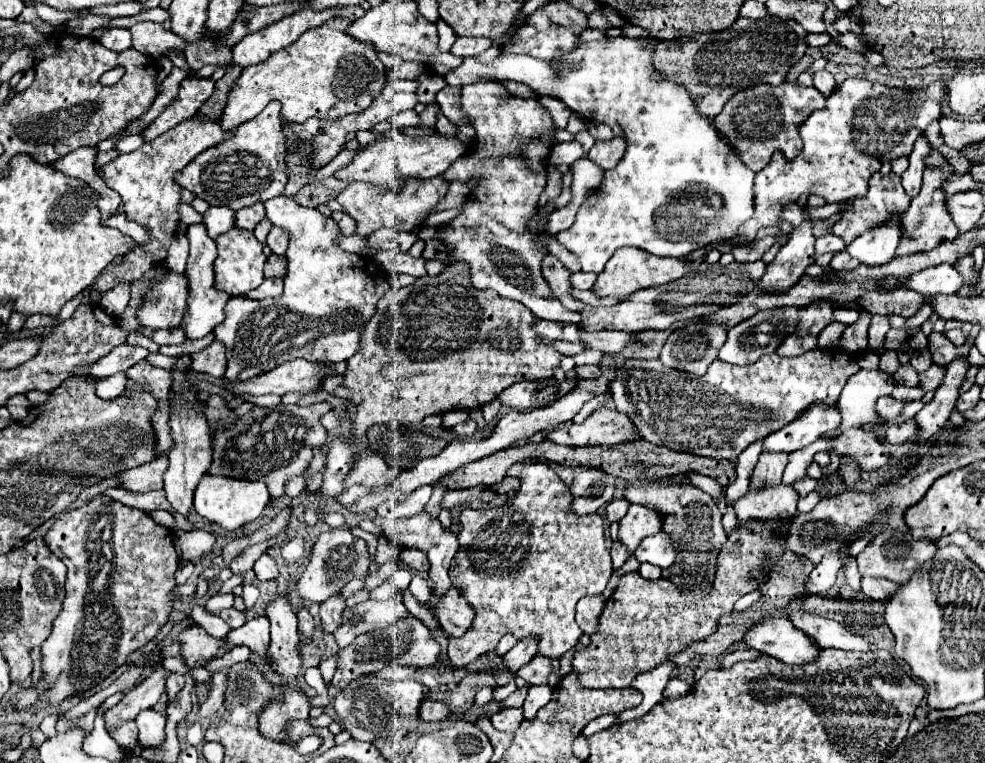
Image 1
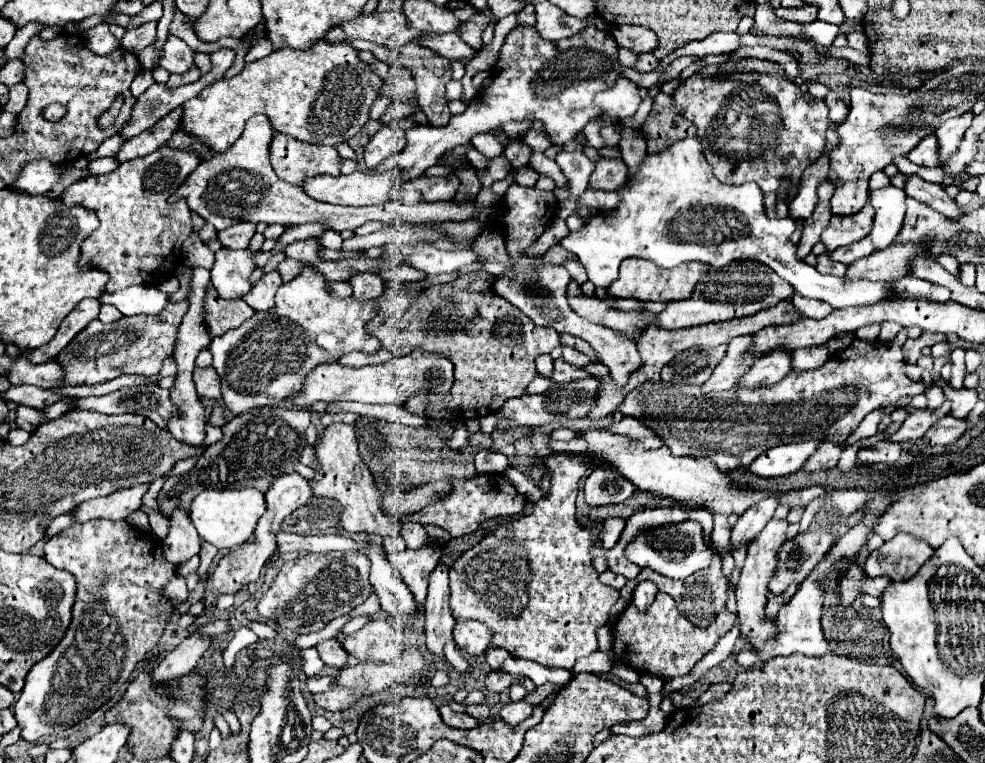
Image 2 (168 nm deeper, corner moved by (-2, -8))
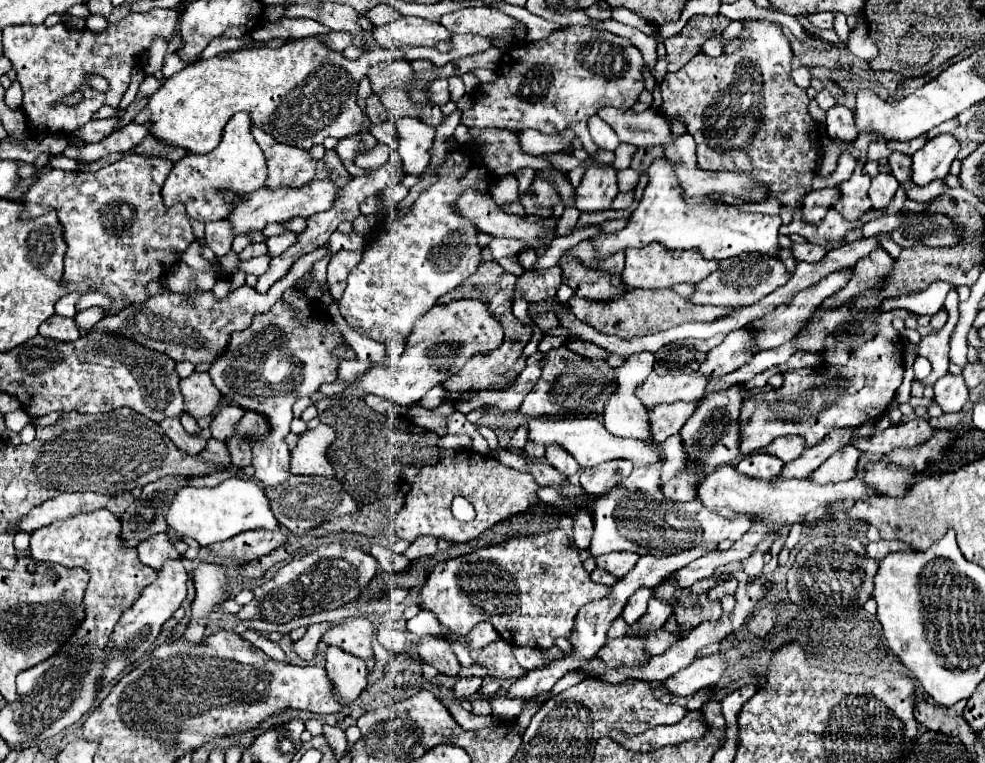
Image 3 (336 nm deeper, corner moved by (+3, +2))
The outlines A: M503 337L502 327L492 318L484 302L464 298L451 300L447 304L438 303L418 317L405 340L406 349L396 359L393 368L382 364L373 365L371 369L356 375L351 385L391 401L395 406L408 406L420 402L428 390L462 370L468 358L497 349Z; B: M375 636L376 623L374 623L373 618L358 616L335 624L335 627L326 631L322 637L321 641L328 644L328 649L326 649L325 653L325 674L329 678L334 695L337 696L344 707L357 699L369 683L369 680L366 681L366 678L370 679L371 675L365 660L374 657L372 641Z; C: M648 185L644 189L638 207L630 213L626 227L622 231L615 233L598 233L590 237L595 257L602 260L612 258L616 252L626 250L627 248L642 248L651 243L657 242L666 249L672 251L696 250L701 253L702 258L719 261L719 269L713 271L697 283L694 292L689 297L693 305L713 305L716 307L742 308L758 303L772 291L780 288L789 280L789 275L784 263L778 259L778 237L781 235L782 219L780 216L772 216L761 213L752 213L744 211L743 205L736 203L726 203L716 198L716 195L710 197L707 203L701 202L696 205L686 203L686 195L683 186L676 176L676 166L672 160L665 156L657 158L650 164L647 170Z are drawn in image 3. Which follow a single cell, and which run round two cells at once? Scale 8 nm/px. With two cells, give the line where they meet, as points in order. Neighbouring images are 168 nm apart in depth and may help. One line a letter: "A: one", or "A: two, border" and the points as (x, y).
A: one
B: two, border (328, 646), (330, 644), (335, 645), (349, 654), (364, 660)
C: two, border (777, 259), (759, 252), (750, 252), (718, 260)

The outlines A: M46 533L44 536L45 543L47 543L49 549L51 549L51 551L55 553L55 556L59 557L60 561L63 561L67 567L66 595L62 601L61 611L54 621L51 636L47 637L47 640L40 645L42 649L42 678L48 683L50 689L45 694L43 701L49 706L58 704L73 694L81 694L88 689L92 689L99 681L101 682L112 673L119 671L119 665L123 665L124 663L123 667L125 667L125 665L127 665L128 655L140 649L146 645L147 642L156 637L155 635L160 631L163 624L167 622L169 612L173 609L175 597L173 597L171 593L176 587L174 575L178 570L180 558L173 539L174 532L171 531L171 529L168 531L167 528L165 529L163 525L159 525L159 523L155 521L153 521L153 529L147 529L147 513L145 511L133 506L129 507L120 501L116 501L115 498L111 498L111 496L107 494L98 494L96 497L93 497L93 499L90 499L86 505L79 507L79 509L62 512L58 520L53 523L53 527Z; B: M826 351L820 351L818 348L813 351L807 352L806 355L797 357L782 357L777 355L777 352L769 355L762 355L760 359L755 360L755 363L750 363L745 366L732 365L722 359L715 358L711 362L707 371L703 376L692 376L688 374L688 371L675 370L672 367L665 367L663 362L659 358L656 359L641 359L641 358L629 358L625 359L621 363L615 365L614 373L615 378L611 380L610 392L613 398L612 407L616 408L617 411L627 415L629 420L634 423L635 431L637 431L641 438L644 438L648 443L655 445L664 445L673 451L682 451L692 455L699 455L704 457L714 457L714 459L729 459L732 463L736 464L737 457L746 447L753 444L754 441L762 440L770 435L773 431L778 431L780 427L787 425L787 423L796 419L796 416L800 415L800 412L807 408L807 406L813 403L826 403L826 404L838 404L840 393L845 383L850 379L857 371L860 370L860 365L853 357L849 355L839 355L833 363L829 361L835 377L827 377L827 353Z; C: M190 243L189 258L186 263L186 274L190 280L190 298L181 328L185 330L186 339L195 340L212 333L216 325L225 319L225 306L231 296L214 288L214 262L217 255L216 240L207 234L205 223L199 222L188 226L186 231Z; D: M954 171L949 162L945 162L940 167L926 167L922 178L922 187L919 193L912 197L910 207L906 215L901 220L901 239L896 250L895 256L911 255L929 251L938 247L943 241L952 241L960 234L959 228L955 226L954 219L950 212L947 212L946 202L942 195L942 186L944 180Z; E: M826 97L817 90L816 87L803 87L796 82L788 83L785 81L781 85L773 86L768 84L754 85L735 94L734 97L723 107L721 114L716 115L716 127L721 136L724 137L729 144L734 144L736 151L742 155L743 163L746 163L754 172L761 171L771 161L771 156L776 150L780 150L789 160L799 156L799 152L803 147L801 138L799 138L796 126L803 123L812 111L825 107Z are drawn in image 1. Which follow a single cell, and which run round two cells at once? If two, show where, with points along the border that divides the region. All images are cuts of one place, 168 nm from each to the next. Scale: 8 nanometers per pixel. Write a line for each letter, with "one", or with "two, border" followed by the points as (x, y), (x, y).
A: one
B: one
C: one
D: one
E: one

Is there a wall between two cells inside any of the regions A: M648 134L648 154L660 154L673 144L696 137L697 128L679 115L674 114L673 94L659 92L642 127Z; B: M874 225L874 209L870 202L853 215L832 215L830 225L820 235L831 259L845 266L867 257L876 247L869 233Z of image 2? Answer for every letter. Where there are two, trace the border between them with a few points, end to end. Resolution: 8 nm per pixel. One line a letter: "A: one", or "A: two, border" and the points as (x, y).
A: one
B: two, border (867, 237), (864, 236), (828, 252)

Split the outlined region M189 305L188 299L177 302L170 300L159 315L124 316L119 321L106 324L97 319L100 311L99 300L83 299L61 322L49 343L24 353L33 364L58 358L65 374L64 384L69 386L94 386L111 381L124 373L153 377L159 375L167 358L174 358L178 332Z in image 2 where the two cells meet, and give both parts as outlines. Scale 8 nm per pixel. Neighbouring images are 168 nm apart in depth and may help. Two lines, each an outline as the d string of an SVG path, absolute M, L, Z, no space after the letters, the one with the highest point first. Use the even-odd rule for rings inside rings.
M95 298L83 299L77 307L65 317L61 326L55 332L55 336L49 343L44 343L38 349L24 351L25 356L31 363L41 364L51 359L58 358L61 351L68 347L80 331L84 331L94 319L97 319L100 311L99 300Z
M188 299L177 302L170 300L159 315L124 316L109 324L94 319L58 355L65 374L64 384L94 386L111 381L124 373L149 377L159 375L164 361L174 358L178 332L189 305Z

